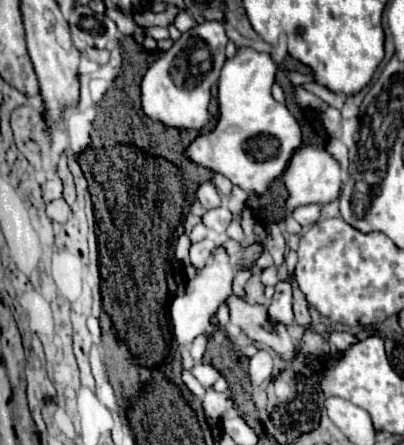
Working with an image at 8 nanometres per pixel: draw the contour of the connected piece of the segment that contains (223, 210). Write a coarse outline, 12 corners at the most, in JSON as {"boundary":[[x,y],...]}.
{"boundary":[[226,206],[208,210],[202,222],[216,232],[226,232],[232,212]]}

